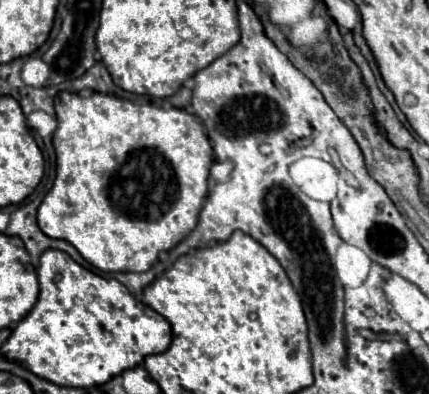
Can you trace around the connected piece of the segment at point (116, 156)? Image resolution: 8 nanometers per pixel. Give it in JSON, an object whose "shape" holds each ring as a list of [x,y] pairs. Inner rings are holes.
{"shape":[[[60,91],[56,95],[54,103],[56,103],[56,119],[58,119],[58,127],[56,127],[54,139],[52,139],[54,151],[56,151],[56,179],[54,179],[52,189],[48,191],[48,195],[44,197],[44,201],[38,207],[40,229],[48,237],[64,239],[64,241],[72,243],[90,265],[94,265],[96,269],[100,269],[104,273],[148,271],[152,267],[152,263],[158,259],[158,253],[170,251],[172,247],[176,247],[184,237],[190,235],[190,231],[194,229],[194,221],[198,221],[202,201],[206,199],[206,193],[208,193],[206,177],[210,175],[210,161],[214,161],[214,151],[212,151],[212,145],[210,145],[204,129],[202,129],[202,123],[198,123],[198,119],[194,115],[186,113],[184,109],[176,109],[166,101],[162,105],[157,105],[155,102],[143,104],[118,99],[113,94],[92,93],[90,97],[82,97],[78,93]]]}

